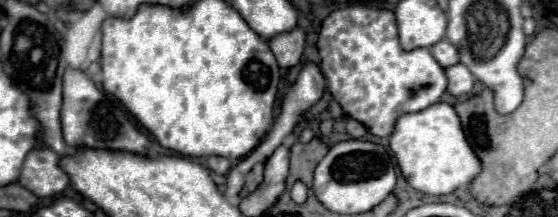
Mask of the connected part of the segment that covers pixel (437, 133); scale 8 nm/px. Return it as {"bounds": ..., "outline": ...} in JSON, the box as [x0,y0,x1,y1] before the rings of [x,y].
{"bounds":[390,103,480,195],"outline":[[[436,103],[424,111],[398,117],[390,135],[390,149],[404,179],[416,191],[428,195],[444,195],[452,193],[456,187],[466,187],[480,169],[478,157],[474,157],[474,151],[462,133],[462,125],[458,125],[458,115],[448,103]]]}

